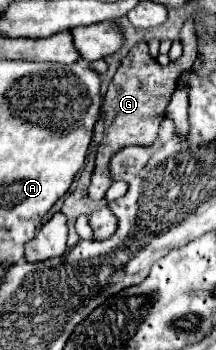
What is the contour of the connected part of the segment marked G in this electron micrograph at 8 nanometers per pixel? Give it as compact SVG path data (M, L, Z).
M188 20L180 32L182 38L182 46L184 46L184 54L182 58L171 61L167 66L162 66L148 54L148 44L140 42L136 44L130 54L122 60L120 68L116 70L116 74L112 76L110 84L108 84L108 92L104 96L104 140L98 146L98 154L96 154L96 168L92 174L92 184L88 188L88 196L92 200L102 200L106 190L112 184L112 176L110 176L110 158L126 148L126 146L148 146L152 144L152 140L156 138L158 126L164 118L166 106L170 102L172 92L176 90L176 76L180 76L180 72L192 68L194 60L196 60L196 34L194 34L194 22Z

